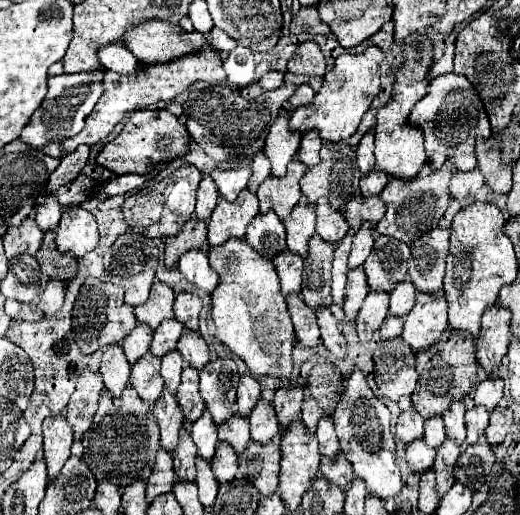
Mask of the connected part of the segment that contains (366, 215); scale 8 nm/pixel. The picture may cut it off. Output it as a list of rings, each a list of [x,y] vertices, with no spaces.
[[[357,194],[355,198],[351,198],[345,206],[345,218],[351,224],[351,230],[359,230],[359,226],[363,222],[371,222],[373,226],[383,218],[385,214],[385,202],[381,200],[381,196],[373,196],[373,198],[363,198],[361,194]]]

